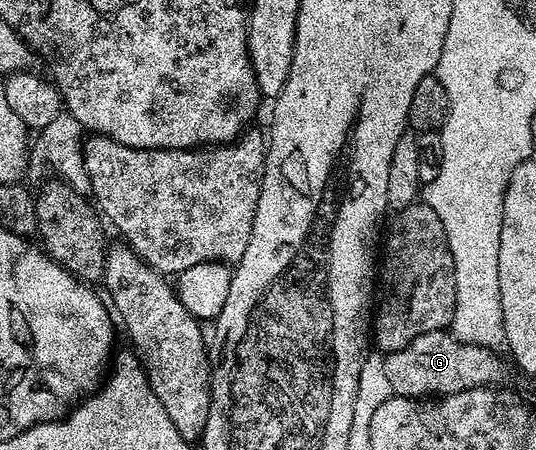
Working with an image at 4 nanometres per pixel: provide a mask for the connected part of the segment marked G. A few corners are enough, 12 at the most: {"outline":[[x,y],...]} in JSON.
{"outline":[[447,330],[384,355],[393,395],[491,388],[497,352]]}

